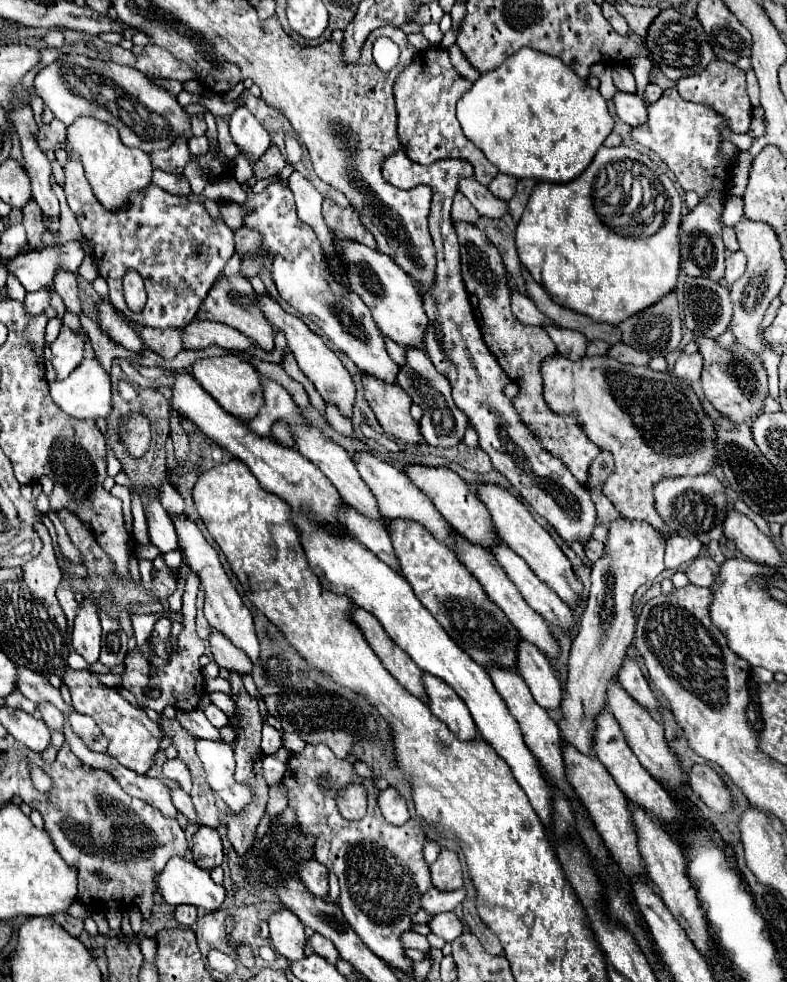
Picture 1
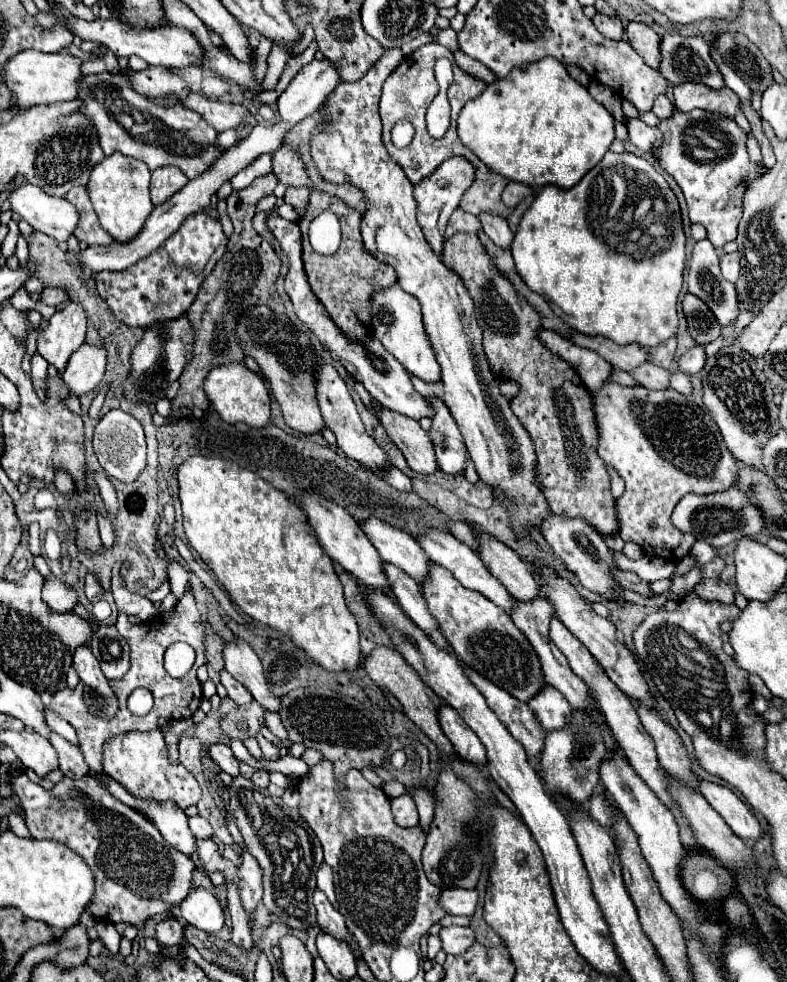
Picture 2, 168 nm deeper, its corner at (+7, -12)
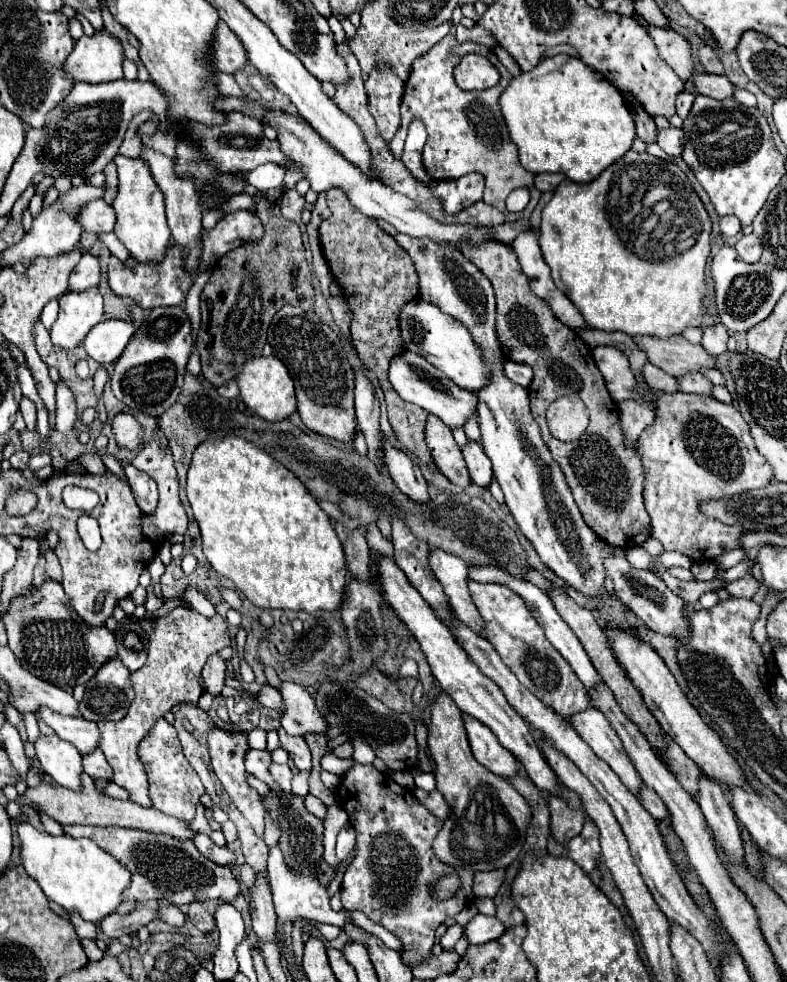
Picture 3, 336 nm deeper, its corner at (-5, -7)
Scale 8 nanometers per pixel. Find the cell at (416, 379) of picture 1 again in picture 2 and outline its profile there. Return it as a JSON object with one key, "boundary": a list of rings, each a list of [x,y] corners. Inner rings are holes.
{"boundary":[[[428,399],[428,401],[436,413],[432,417],[434,427],[428,433],[430,433],[430,439],[436,447],[438,465],[444,473],[462,475],[466,469],[468,451],[464,449],[460,429],[458,429],[454,417],[450,415],[450,411],[446,409],[446,405],[442,401],[438,401],[438,399]]]}

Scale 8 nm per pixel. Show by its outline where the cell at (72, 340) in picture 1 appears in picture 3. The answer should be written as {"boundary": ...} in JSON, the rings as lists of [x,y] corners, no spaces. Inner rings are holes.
{"boundary":[[[98,288],[86,290],[82,294],[62,294],[60,296],[60,314],[50,330],[50,338],[54,346],[64,350],[76,348],[82,344],[84,334],[102,322],[102,296]]]}

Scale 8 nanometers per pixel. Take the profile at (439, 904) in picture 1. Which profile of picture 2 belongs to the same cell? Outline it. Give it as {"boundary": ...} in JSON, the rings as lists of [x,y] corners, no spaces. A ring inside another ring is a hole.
{"boundary":[[[446,889],[440,897],[440,905],[448,915],[468,915],[472,917],[478,903],[476,889]]]}

